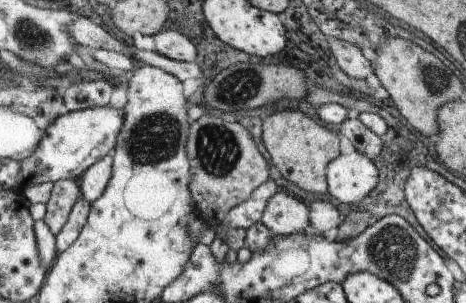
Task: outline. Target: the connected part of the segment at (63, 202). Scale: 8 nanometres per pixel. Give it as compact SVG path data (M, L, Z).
M61 179L53 184L43 222L55 236L67 225L71 211L75 209L76 202L81 196L81 188L74 179Z

